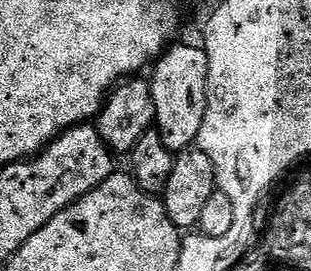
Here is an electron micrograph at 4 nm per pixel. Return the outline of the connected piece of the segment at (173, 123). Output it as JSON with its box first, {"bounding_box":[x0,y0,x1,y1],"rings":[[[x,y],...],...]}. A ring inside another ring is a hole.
{"bounding_box":[150,43,208,153],"rings":[[[182,43],[179,47],[173,47],[163,51],[153,64],[154,75],[150,79],[150,88],[152,101],[156,105],[156,129],[164,145],[177,153],[197,144],[200,125],[204,125],[204,113],[208,105],[208,57],[202,45],[193,47],[190,43]]]}

